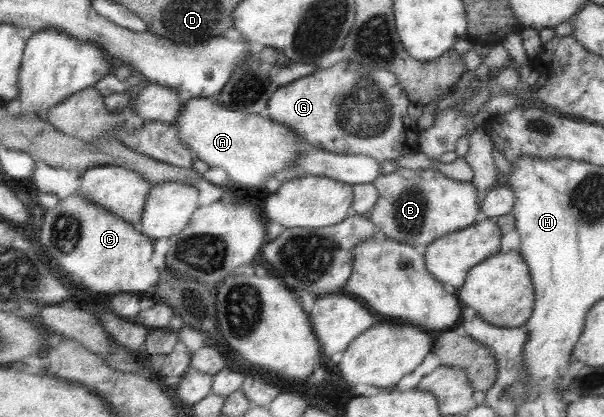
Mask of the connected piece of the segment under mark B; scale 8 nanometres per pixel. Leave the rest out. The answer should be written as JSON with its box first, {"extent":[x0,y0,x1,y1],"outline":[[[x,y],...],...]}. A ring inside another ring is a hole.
{"extent":[367,168,481,251],"outline":[[[397,168],[396,171],[389,174],[381,173],[375,181],[372,181],[372,184],[377,188],[379,197],[367,215],[369,221],[385,237],[397,240],[401,244],[408,244],[421,251],[427,249],[439,237],[474,225],[477,222],[477,215],[481,211],[477,202],[477,188],[471,182],[449,179],[435,169],[411,171]]]}

